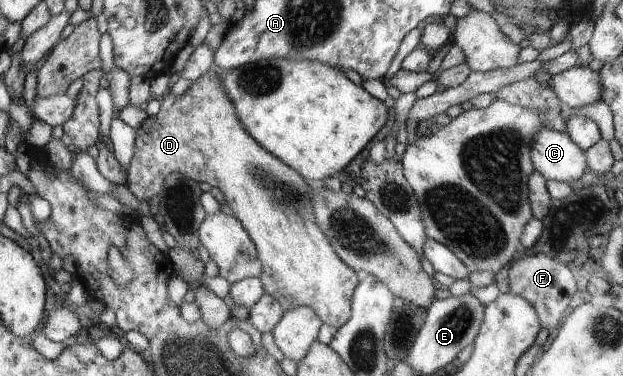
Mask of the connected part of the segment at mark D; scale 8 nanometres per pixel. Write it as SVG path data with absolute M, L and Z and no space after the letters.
M217 70L203 74L181 98L173 98L169 92L161 100L160 112L156 116L148 117L136 131L135 154L126 174L127 187L139 201L150 201L154 196L158 196L165 178L174 173L184 174L199 184L207 183L211 187L219 188L225 197L226 205L245 226L254 243L262 265L262 275L259 278L264 292L277 300L285 312L298 307L308 307L322 318L323 323L335 329L343 327L350 317L354 291L365 275L351 269L334 252L329 238L318 224L318 218L313 216L313 201L309 190L314 183L307 184L301 173L290 168L255 140L255 136L238 117L235 104Z

